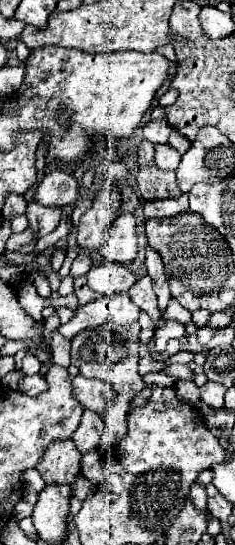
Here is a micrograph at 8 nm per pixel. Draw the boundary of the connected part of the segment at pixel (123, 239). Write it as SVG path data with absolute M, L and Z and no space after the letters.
M120 214L114 218L108 238L104 246L100 248L100 254L106 260L128 264L130 260L136 258L138 254L138 244L136 244L136 218L134 214Z

